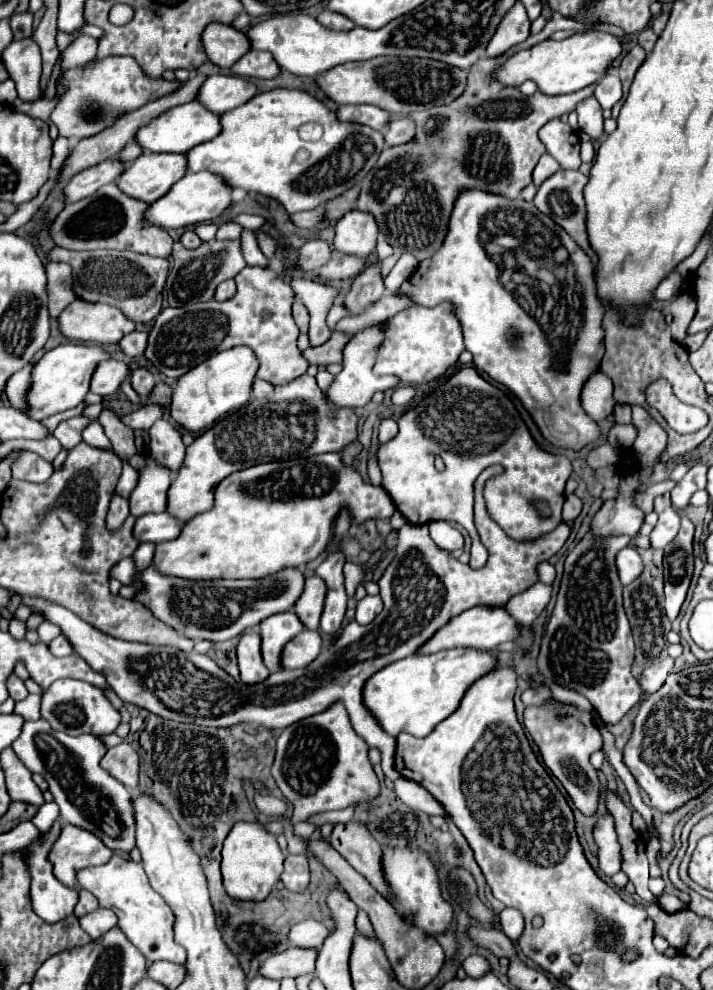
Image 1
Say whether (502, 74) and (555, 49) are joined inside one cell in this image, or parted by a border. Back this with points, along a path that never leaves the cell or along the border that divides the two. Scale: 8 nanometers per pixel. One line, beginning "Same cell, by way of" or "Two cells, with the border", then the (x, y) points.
Same cell, by way of (530, 66)

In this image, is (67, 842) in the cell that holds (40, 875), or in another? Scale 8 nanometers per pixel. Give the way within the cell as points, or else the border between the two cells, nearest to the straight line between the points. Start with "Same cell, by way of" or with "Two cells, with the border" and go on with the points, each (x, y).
Two cells, with the border (63, 824), (61, 833), (55, 840), (54, 845), (51, 846), (50, 854), (47, 858), (50, 859), (52, 864), (53, 874), (65, 886), (68, 886)

